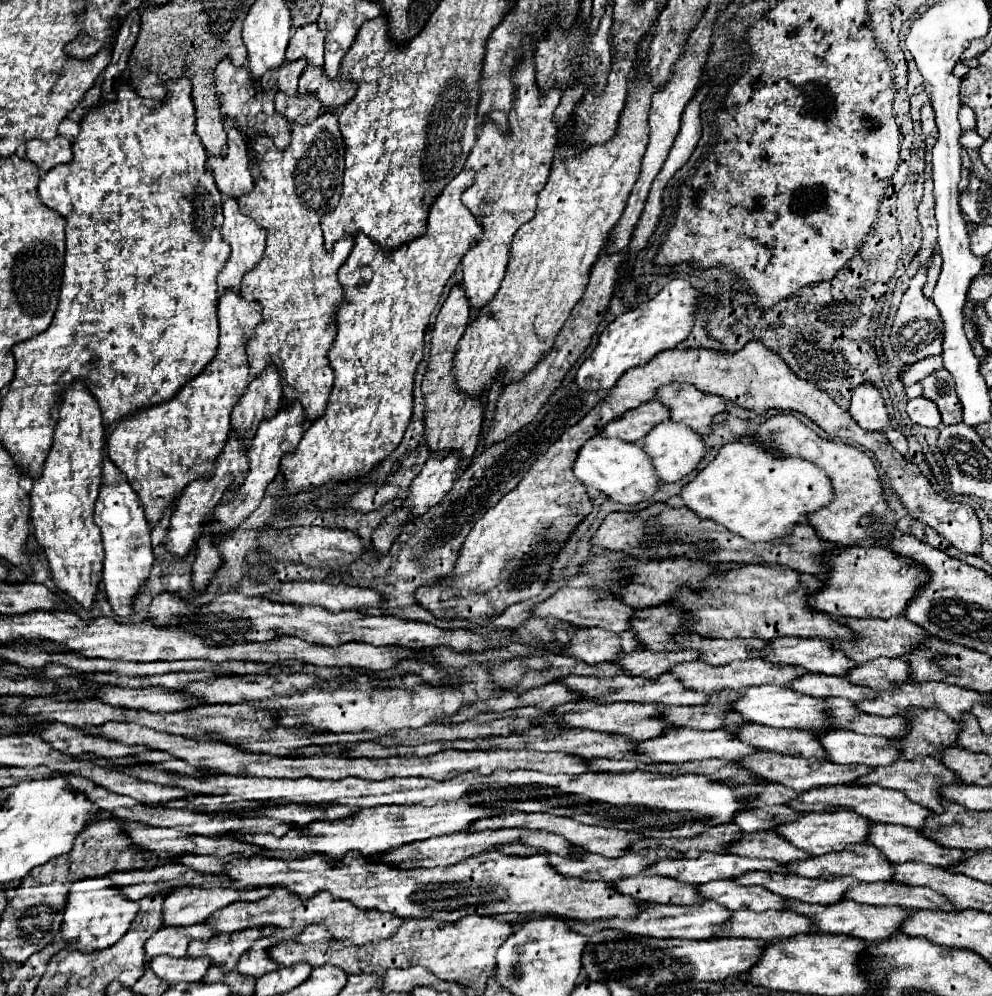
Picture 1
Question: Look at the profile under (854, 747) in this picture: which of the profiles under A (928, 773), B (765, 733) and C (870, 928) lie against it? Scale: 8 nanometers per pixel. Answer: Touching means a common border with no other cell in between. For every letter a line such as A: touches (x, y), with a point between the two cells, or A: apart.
A: touches (885, 764)
B: touches (821, 745)
C: apart

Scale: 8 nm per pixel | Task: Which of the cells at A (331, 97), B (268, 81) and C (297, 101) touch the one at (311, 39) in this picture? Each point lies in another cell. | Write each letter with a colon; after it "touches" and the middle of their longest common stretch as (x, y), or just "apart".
A: touches (314, 64)
B: touches (296, 59)
C: apart

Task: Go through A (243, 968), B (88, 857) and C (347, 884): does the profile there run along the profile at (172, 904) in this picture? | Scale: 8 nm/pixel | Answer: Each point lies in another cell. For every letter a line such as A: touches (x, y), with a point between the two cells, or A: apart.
A: apart
B: apart
C: touches (246, 886)

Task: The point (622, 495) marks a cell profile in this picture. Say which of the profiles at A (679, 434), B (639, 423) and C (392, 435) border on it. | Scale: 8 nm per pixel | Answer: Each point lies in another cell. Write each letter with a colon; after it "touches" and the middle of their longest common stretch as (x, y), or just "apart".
A: touches (651, 461)
B: touches (618, 438)
C: apart

